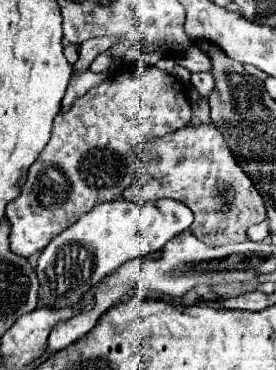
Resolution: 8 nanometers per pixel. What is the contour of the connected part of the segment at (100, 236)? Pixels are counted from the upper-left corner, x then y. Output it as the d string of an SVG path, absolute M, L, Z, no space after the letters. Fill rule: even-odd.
M114 199L92 207L74 225L56 235L38 259L38 297L50 307L68 307L76 303L100 279L114 273L124 261L148 255L162 249L172 237L188 229L194 213L180 201L158 199L152 203L132 203L128 199Z

